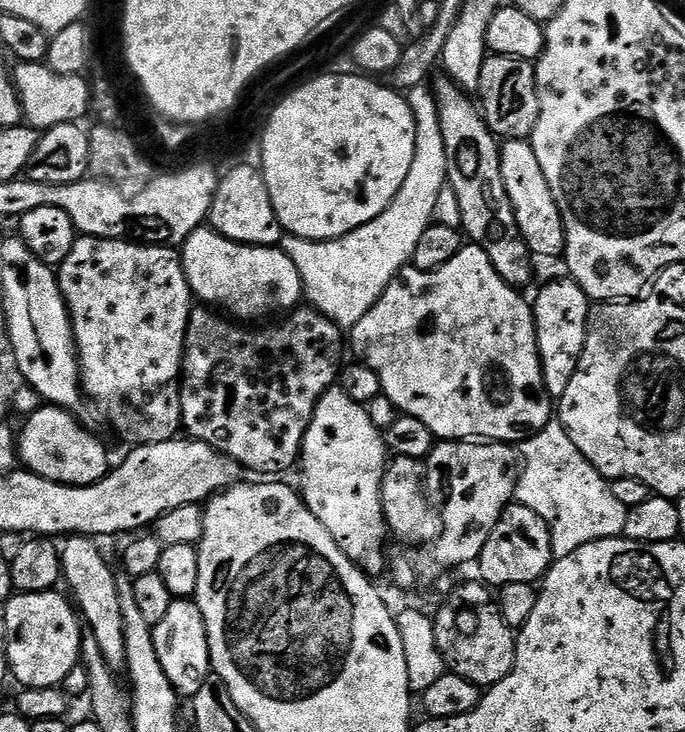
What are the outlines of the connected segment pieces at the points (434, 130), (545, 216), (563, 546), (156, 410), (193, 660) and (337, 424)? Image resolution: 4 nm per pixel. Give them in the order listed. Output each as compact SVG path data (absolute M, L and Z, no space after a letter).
M427 83L419 84L417 88L407 93L406 99L416 123L414 162L410 162L410 174L406 174L406 182L402 182L402 190L398 190L390 206L386 206L386 210L382 210L382 214L376 220L366 222L366 226L358 226L358 230L342 238L311 241L284 234L281 235L278 245L280 251L285 252L290 258L290 262L298 266L298 274L302 278L307 303L326 318L333 320L342 330L350 330L358 322L362 322L362 318L366 318L368 311L382 298L382 294L390 286L394 277L403 268L411 265L414 249L418 247L422 234L426 234L426 230L434 223L439 195L444 186L449 183L446 145L439 126L439 112L433 89Z
M527 139L504 140L499 147L502 180L509 195L510 206L514 210L514 218L517 219L521 238L533 257L563 257L566 230L562 222L562 214L558 210L558 202L554 202L554 190L550 190L550 182L546 182L546 174L542 174L538 154L534 154L532 145Z
M563 424L543 425L538 434L519 445L518 460L515 503L534 510L546 522L553 557L574 554L574 550L590 542L624 536L628 509L610 494L609 481L574 446Z
M77 235L74 246L70 246L70 254L66 254L66 258L58 266L58 279L60 282L60 289L62 290L62 298L68 307L68 316L72 319L72 333L76 339L76 354L80 358L80 383L82 385L82 392L85 397L92 399L92 404L101 412L102 415L108 419L108 424L121 436L124 440L129 440L129 445L139 446L142 444L157 444L158 442L166 442L167 440L177 439L178 433L182 428L182 406L180 405L180 382L182 379L182 369L184 366L184 339L188 333L188 319L194 307L194 297L192 295L192 288L188 284L188 279L184 273L184 261L181 253L175 247L165 246L163 244L142 244L133 242L131 239L125 238L123 240L103 240L97 236L81 236Z
M173 599L166 618L162 618L162 622L158 622L153 627L152 637L154 650L158 650L158 662L162 662L162 670L166 670L166 678L170 678L170 686L174 686L177 696L181 698L196 696L198 690L202 690L204 683L210 679L212 659L206 622L195 599Z
M333 386L316 404L310 426L304 435L304 449L300 452L298 469L300 468L300 484L298 491L304 505L326 526L326 534L334 538L334 542L360 568L363 568L369 577L376 578L380 571L385 571L386 556L384 560L384 536L386 525L382 498L380 497L380 483L384 477L386 461L389 459L390 449L386 443L386 436L381 429L370 422L370 414L365 405L354 402L350 394L346 394Z

